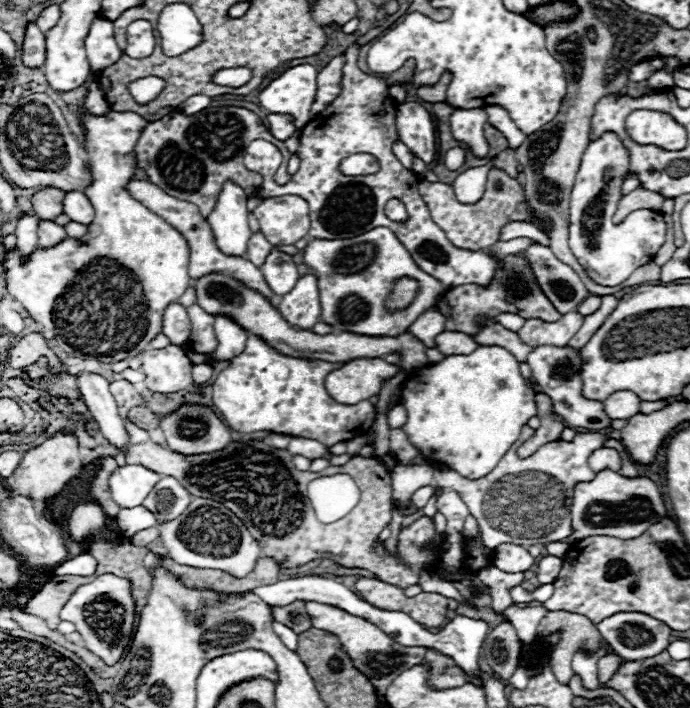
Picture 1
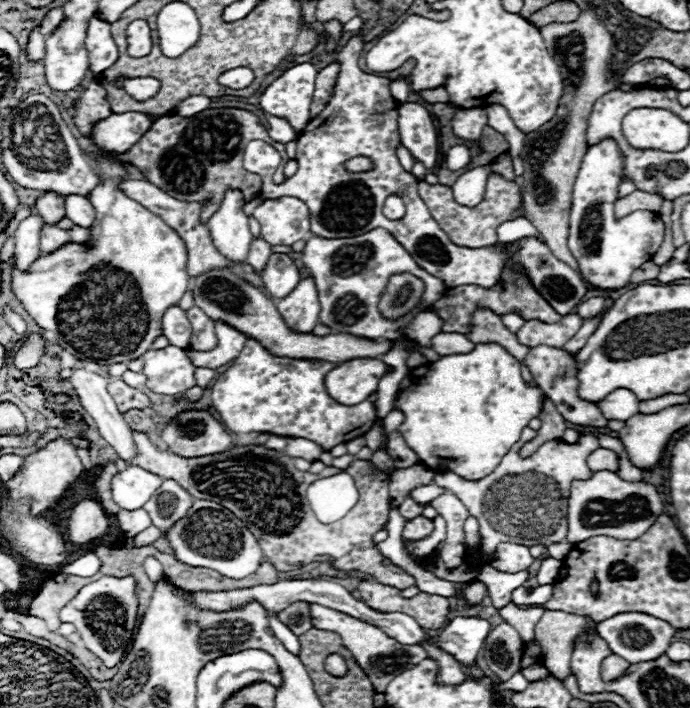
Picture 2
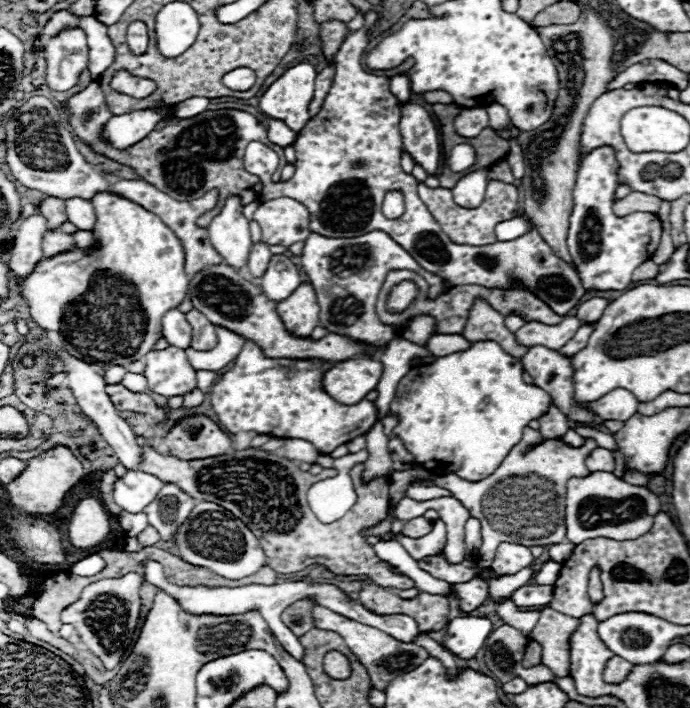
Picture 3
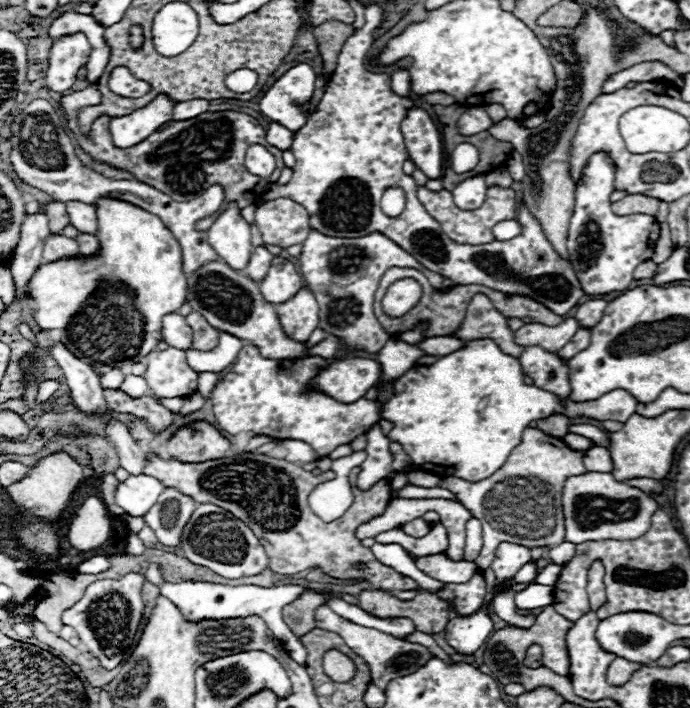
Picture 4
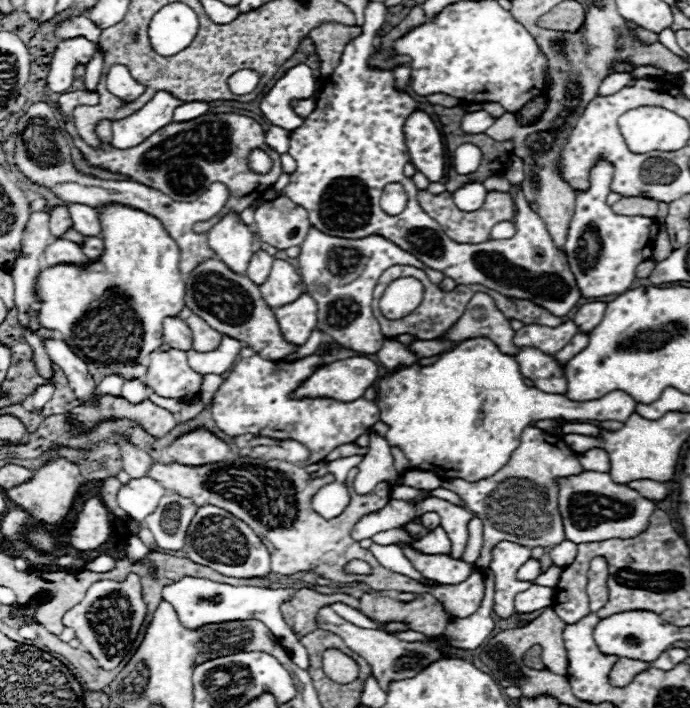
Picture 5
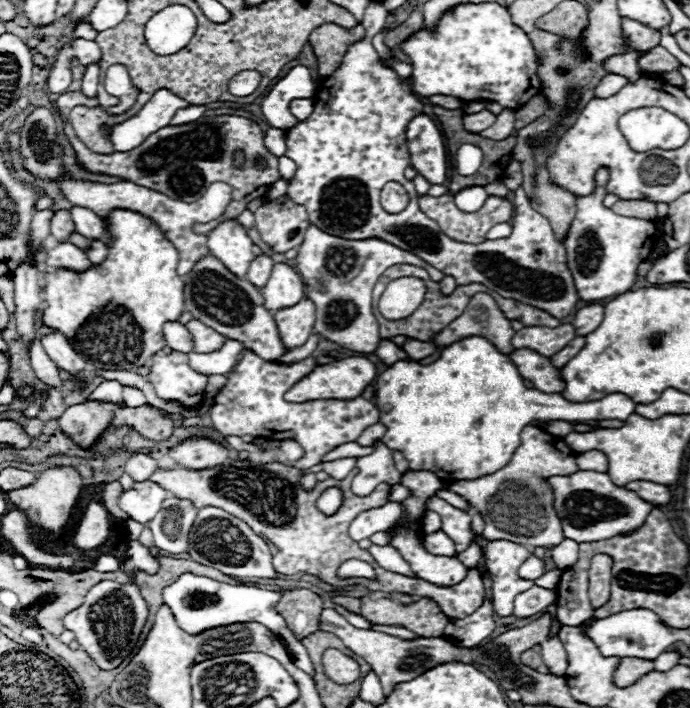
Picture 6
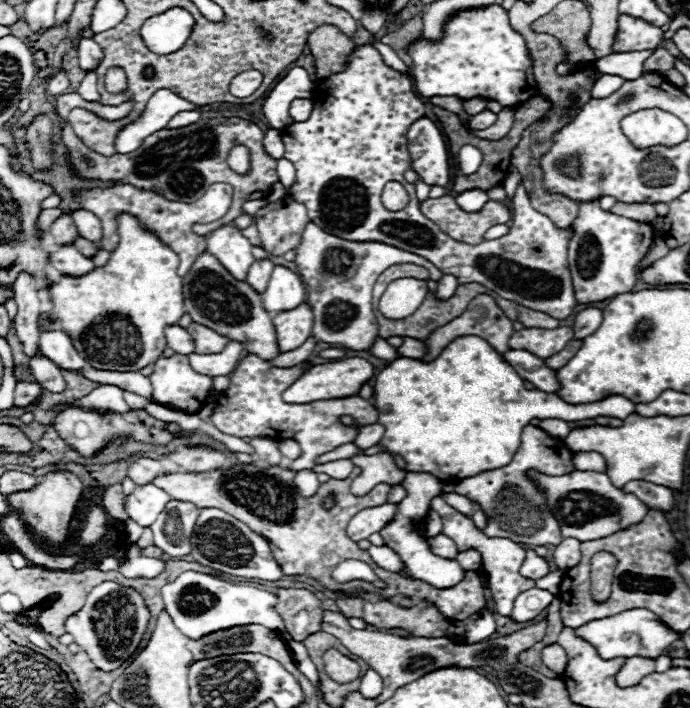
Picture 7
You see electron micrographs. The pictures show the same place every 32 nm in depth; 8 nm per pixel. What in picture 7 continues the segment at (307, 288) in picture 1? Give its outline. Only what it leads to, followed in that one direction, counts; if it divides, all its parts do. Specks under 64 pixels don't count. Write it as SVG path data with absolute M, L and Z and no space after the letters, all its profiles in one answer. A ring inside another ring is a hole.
M304 302L288 312L278 312L272 316L272 322L276 326L280 352L290 352L302 346L310 338L312 324L314 324L312 306Z

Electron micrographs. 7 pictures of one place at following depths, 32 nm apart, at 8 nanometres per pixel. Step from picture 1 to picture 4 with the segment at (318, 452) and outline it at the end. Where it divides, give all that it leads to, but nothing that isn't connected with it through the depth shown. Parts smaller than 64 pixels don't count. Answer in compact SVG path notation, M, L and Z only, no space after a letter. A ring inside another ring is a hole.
M284 440L282 446L286 448L286 460L290 460L290 462L304 464L304 462L314 462L316 460L314 458L314 450L306 442L300 442L300 440Z

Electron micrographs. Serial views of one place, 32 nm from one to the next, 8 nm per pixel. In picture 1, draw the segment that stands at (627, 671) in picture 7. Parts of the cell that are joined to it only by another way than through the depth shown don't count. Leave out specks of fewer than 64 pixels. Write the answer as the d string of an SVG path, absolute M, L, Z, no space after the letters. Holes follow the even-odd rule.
M608 654L602 657L597 663L598 680L602 684L606 684L615 674L616 670L618 670L622 662L623 659L618 655Z

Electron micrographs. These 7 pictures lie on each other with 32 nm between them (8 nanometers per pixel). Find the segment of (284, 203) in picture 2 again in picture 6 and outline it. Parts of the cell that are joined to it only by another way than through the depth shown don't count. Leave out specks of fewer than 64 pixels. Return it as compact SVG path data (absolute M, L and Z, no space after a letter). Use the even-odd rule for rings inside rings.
M282 196L274 202L266 202L256 212L256 230L274 252L286 252L298 248L310 226L308 212L304 206Z

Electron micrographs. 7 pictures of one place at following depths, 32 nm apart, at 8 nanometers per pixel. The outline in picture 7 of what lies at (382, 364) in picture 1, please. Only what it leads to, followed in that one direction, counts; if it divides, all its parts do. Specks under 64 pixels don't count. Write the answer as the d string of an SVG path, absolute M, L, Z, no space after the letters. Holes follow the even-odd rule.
M346 358L346 360L334 360L330 364L320 364L312 366L306 374L302 374L286 392L284 400L286 402L296 402L296 404L306 404L314 400L330 400L330 398L348 398L356 396L360 388L374 376L374 366L364 360L364 358Z

